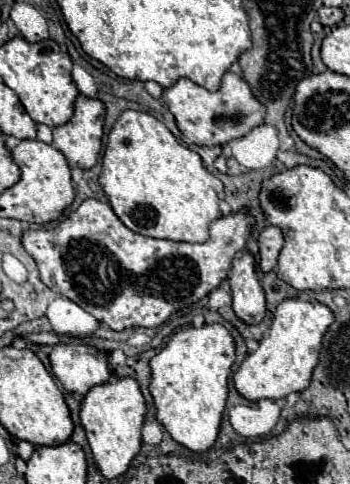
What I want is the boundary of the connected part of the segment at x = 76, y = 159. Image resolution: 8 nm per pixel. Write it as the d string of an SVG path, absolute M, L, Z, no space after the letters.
M78 96L74 116L66 124L54 128L52 146L66 156L66 160L72 168L86 170L86 168L92 168L98 162L98 154L100 154L100 148L102 148L102 134L104 134L104 130L102 130L104 128L104 116L106 116L106 106L104 106L102 100Z

